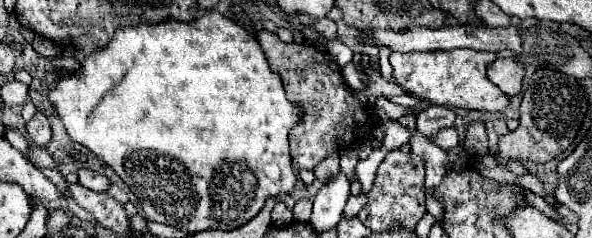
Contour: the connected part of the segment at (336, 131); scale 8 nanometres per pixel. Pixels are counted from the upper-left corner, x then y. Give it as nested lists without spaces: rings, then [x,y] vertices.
[[[260,31],[258,41],[268,55],[274,71],[282,75],[290,101],[304,107],[304,119],[294,133],[290,133],[292,161],[298,169],[314,169],[330,153],[340,153],[344,147],[356,147],[376,129],[372,109],[368,109],[358,95],[346,85],[342,67],[324,49],[310,43],[284,43],[272,31]]]

